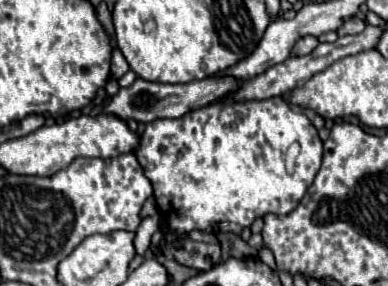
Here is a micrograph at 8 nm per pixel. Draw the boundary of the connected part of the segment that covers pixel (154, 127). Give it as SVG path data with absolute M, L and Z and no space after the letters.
M274 96L268 100L252 100L252 102L234 102L234 104L224 104L224 102L214 102L206 108L198 108L194 112L188 112L186 116L178 118L178 120L154 120L150 124L146 124L146 130L138 142L140 148L136 148L136 158L144 170L144 176L150 180L152 190L154 190L154 198L158 204L158 212L162 216L162 232L172 232L176 234L180 240L188 238L186 234L192 230L200 230L200 232L212 232L214 228L218 228L220 232L234 232L240 234L244 228L252 226L252 222L256 218L264 218L266 214L276 214L276 216L286 216L290 214L298 202L302 200L302 196L306 194L308 186L314 182L314 176L320 168L320 160L322 160L322 140L318 138L316 128L312 126L312 122L302 114L302 112L294 112L288 102L282 96Z

